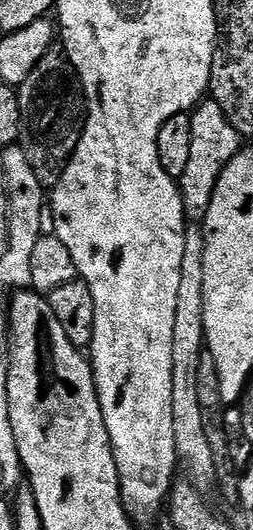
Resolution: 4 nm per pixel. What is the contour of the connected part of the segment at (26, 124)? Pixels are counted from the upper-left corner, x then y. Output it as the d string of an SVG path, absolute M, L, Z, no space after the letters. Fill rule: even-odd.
M52 46L33 66L33 70L25 78L25 82L18 85L19 105L21 106L21 134L19 139L33 174L37 176L44 190L53 190L59 184L61 174L67 169L67 163L77 150L79 139L83 133L83 125L87 119L87 101L81 91L81 85L75 75L75 67L67 59L62 47Z

